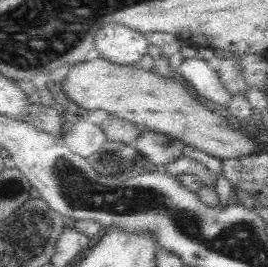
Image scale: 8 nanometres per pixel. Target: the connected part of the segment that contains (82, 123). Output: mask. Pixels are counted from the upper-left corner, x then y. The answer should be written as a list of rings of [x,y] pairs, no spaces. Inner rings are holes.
[[[85,114],[75,117],[75,124],[68,127],[63,137],[68,147],[80,157],[88,158],[98,151],[106,141],[104,132],[99,126],[87,122]]]

